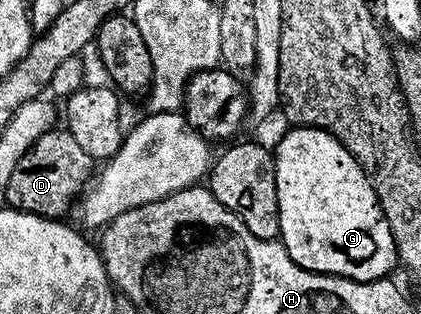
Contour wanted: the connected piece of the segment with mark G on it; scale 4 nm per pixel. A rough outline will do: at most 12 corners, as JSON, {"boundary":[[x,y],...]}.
{"boundary":[[324,129],[274,150],[280,235],[311,273],[378,281],[396,244]]}

